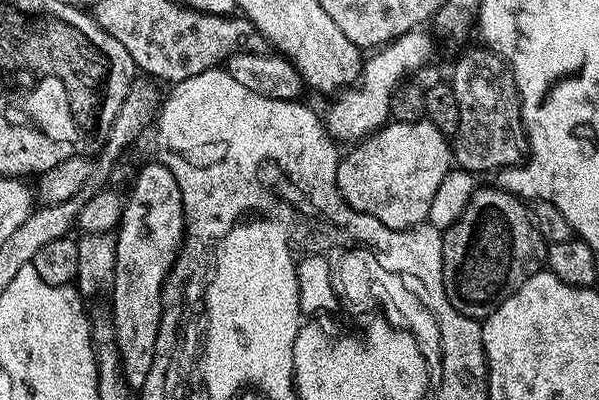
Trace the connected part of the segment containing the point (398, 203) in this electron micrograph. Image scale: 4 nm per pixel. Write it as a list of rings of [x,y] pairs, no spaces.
[[[430,120],[416,122],[387,122],[376,132],[371,132],[361,142],[355,143],[350,153],[343,155],[338,161],[338,191],[342,199],[355,212],[363,212],[372,218],[380,218],[384,226],[393,228],[411,228],[426,220],[428,210],[432,206],[432,197],[440,190],[440,182],[444,182],[446,173],[452,168],[452,148],[447,137],[432,126]]]

